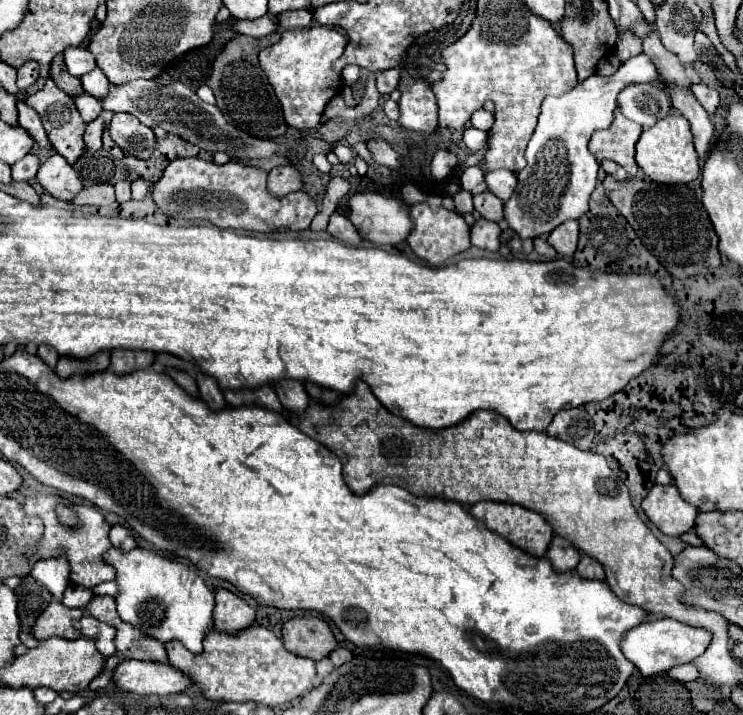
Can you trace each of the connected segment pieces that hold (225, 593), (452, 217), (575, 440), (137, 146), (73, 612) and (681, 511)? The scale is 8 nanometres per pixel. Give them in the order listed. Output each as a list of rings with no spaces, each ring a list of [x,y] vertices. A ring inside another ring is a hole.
[[[216,590],[216,608],[214,608],[214,628],[220,632],[236,634],[244,628],[250,628],[256,620],[254,608],[232,594],[230,590]]]
[[[414,204],[410,206],[410,218],[412,218],[412,232],[408,234],[406,242],[412,248],[412,252],[426,260],[432,266],[440,266],[444,264],[450,256],[464,252],[470,248],[470,228],[466,226],[464,218],[452,210],[446,210],[444,206],[438,208],[430,208],[428,204]]]
[[[580,406],[558,412],[550,422],[550,426],[546,428],[546,432],[580,450],[590,450],[594,440],[594,422],[588,416],[588,412]]]
[[[128,112],[114,114],[108,132],[116,146],[120,146],[130,156],[148,160],[156,148],[156,136],[152,128],[144,126],[138,118]]]
[[[52,600],[48,604],[48,608],[36,620],[36,624],[32,628],[32,634],[40,642],[44,642],[44,640],[48,640],[52,636],[66,638],[66,640],[76,640],[82,634],[80,634],[80,630],[74,628],[74,622],[78,618],[82,618],[82,614],[84,612],[78,610],[78,608],[66,608],[62,602]]]
[[[656,484],[642,500],[642,510],[648,520],[668,536],[682,536],[694,528],[698,510],[692,508],[674,484]]]

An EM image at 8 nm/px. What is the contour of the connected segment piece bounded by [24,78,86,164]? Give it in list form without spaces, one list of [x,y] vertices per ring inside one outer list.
[[[48,78],[48,80],[46,80],[46,86],[44,86],[40,92],[36,92],[36,94],[32,94],[32,96],[26,96],[24,102],[30,104],[30,106],[40,114],[42,124],[44,124],[44,130],[46,130],[46,134],[48,134],[52,146],[56,148],[56,152],[58,152],[60,156],[64,156],[70,164],[76,162],[76,160],[80,158],[80,154],[84,152],[84,148],[86,148],[86,146],[84,146],[84,140],[82,140],[82,134],[84,134],[86,124],[82,122],[82,118],[80,118],[80,114],[78,114],[78,110],[76,110],[76,106],[74,106],[74,98],[70,98],[70,96],[64,94],[64,92],[60,92],[60,90],[56,88],[56,84]]]

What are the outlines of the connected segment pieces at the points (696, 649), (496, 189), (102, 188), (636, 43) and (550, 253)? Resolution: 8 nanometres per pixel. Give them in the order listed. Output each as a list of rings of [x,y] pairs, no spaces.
[[[658,618],[658,620],[646,620],[640,626],[628,630],[628,634],[624,634],[620,642],[620,650],[640,670],[642,676],[654,676],[670,670],[672,666],[694,660],[706,650],[710,640],[712,640],[712,634],[708,630],[692,628],[672,618]]]
[[[494,170],[486,174],[486,184],[492,194],[496,194],[500,200],[508,200],[516,188],[516,174],[510,170]]]
[[[96,184],[90,188],[82,188],[76,194],[72,204],[92,204],[92,206],[110,206],[114,202],[114,188],[110,184]]]
[[[620,32],[618,34],[618,42],[616,42],[616,56],[620,58],[620,62],[626,62],[628,58],[636,56],[642,52],[642,40],[632,36],[630,32]]]
[[[536,238],[536,240],[534,240],[534,250],[536,250],[542,258],[546,258],[546,260],[554,260],[554,258],[556,258],[556,250],[554,250],[544,238]]]

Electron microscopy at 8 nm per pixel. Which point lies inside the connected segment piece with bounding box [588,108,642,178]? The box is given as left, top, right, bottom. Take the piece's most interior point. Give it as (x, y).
(616, 143)

